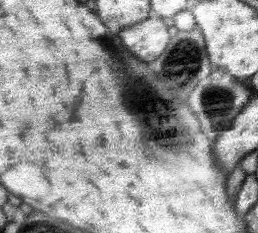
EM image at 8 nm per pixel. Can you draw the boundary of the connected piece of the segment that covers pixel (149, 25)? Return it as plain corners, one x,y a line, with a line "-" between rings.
153,16
144,21
126,26
119,32
123,44
131,54
137,54
137,58
145,62
153,62
163,53
163,48
169,41
169,32
165,20
159,16

